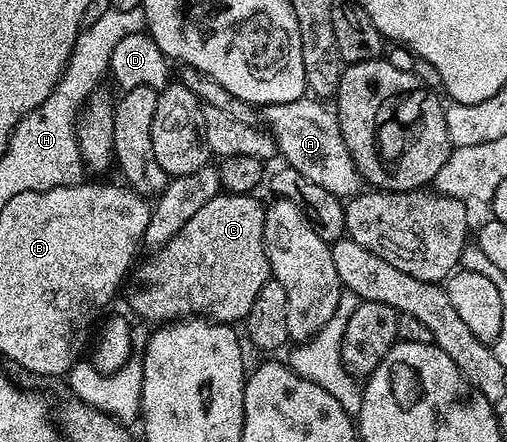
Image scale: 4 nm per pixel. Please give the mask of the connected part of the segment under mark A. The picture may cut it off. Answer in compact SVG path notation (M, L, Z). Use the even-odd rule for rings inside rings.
M306 95L291 103L264 106L260 110L260 120L272 134L280 160L285 160L282 162L288 168L299 171L303 179L331 191L336 197L348 199L362 192L361 173L355 167L347 145L343 143L336 112L325 105L328 104Z

